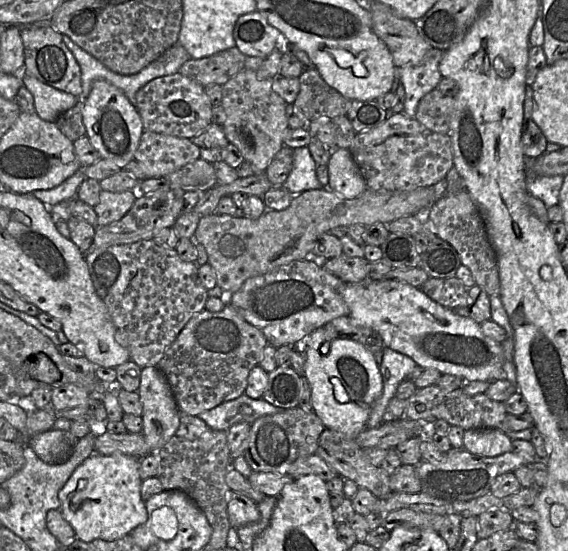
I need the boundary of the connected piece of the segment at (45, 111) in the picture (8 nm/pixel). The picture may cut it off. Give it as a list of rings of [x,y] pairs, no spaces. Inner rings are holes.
[[[22,72],[21,82],[33,96],[35,112],[41,119],[55,123],[57,118],[74,107],[79,98],[43,84]]]

